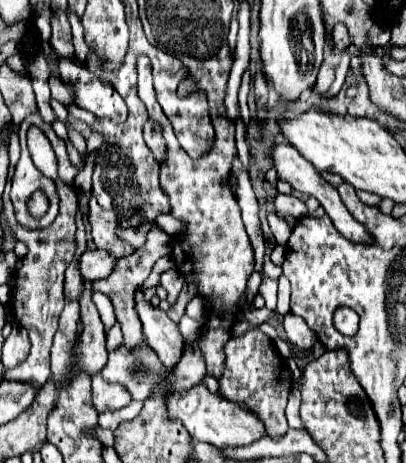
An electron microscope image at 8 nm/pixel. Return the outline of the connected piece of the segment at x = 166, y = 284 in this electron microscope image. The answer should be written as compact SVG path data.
M166 271L166 273L162 273L162 277L160 277L160 285L168 291L168 303L170 303L170 307L176 303L176 299L178 299L178 295L180 295L180 289L182 289L182 285L184 285L184 277L178 273L178 271Z

